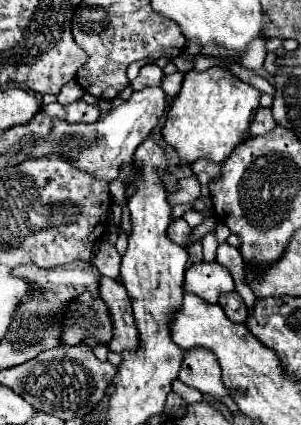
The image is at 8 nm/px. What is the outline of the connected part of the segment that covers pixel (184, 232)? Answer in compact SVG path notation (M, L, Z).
M176 219L176 223L172 223L172 227L168 227L168 237L174 243L184 245L184 243L194 239L194 229L184 219Z

